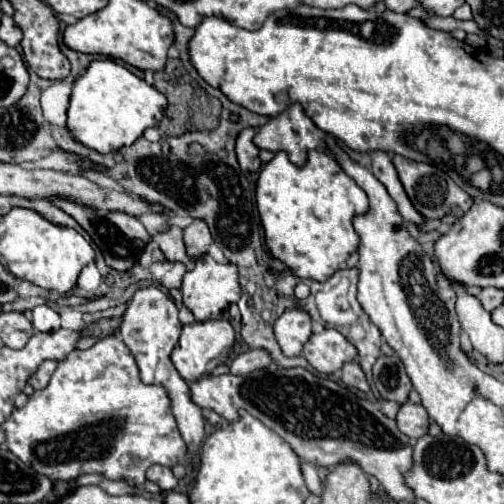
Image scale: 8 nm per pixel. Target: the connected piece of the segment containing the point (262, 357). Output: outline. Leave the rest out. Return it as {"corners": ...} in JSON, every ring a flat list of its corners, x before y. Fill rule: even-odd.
{"corners":[[247,350,231,362,229,372,231,374,249,374,249,372,265,368,267,364,271,364,271,358,265,350]]}

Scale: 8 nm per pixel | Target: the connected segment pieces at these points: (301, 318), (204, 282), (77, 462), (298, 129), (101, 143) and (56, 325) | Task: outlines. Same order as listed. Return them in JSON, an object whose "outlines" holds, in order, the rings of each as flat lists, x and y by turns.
{"outlines":[[[285,310,275,322,275,338,285,356,299,356,311,336,311,318,301,310]],[[203,254,195,260,195,268,185,272,183,284,181,284,181,294,183,294,183,304,193,312,195,320,203,322,203,320,209,320,211,316,219,316,229,304,237,302,241,296,237,266,219,264,209,254]],[[119,336,103,338,87,350,73,350,59,362,49,386,35,390,27,404,13,410,1,426,5,430,7,448,21,462,27,462,27,466,39,470,39,474,47,474,51,480,75,480,83,474,97,472,111,480,123,478,133,486,143,486,149,466,161,464,171,468,187,454,167,390,163,386,147,386,137,378,135,358]],[[299,104,289,106,255,134,255,144,271,152,287,152,291,162,305,166,309,150,327,150,325,132,303,112]],[[93,60,87,72,75,82,67,110,67,128,75,138,101,154,131,146,147,128,157,126,165,114,167,98,137,78,115,60]],[[47,304,33,308,33,320,31,322,33,322,35,330,39,330,39,332,53,332,53,330,61,328,59,314]]]}

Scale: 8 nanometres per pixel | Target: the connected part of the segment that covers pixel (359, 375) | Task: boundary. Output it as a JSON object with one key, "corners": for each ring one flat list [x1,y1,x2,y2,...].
{"corners":[[347,362,341,368,341,380,343,380,343,384,347,384,351,388,357,388,361,392,369,392,369,384,367,384,365,374,357,362]]}

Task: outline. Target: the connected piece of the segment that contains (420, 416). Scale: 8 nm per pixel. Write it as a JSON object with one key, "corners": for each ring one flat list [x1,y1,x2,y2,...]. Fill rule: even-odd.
{"corners":[[405,402,397,414,397,426,411,440,425,436,429,430,429,414,427,414,425,406,415,404,415,402]]}

